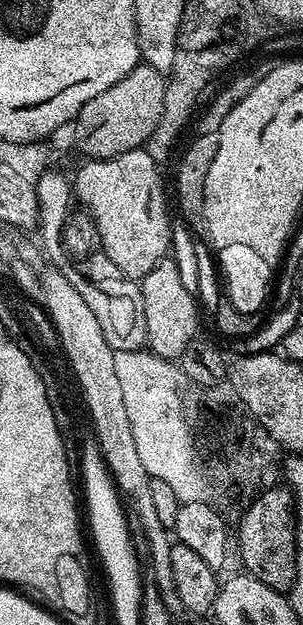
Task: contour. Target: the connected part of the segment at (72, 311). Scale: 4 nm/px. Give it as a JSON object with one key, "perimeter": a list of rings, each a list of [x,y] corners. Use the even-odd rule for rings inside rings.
{"perimeter":[[[48,269],[40,279],[40,287],[44,290],[42,307],[56,328],[63,358],[75,375],[75,386],[80,386],[80,391],[84,394],[84,403],[88,406],[88,415],[92,418],[93,429],[96,430],[94,438],[100,446],[108,473],[112,476],[127,510],[132,515],[136,514],[136,523],[140,526],[145,541],[148,542],[148,559],[152,562],[151,578],[164,595],[166,606],[169,609],[175,608],[178,600],[170,569],[170,549],[174,539],[169,528],[164,527],[162,521],[158,521],[158,513],[154,510],[154,501],[148,484],[148,467],[142,465],[138,449],[134,446],[134,433],[130,430],[130,419],[126,417],[126,405],[122,402],[122,388],[114,370],[116,352],[108,344],[106,337],[102,337],[98,317],[90,313],[78,289],[74,289],[74,285],[70,285],[70,281],[66,281],[66,277],[62,277],[60,271]]]}

